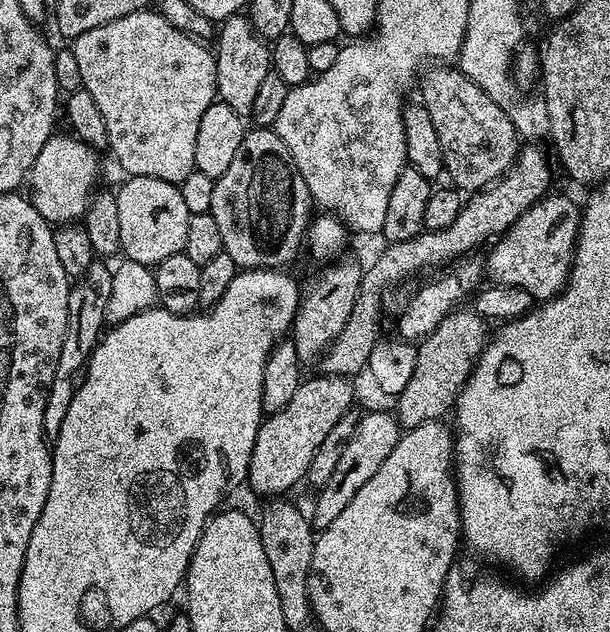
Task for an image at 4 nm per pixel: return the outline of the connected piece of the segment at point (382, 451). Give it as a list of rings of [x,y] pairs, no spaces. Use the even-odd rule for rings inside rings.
[[[365,411],[361,415],[356,432],[350,442],[346,442],[342,458],[338,458],[338,470],[334,470],[334,474],[330,474],[330,482],[326,482],[326,486],[322,486],[315,493],[316,505],[313,506],[312,512],[310,508],[310,516],[317,529],[330,526],[330,522],[334,522],[334,518],[338,518],[342,510],[346,510],[350,498],[354,498],[354,494],[358,494],[358,490],[362,490],[362,486],[366,486],[366,482],[370,482],[370,478],[378,474],[378,466],[382,466],[382,462],[390,458],[390,450],[394,450],[401,435],[400,421],[393,413],[391,416],[388,412]]]

